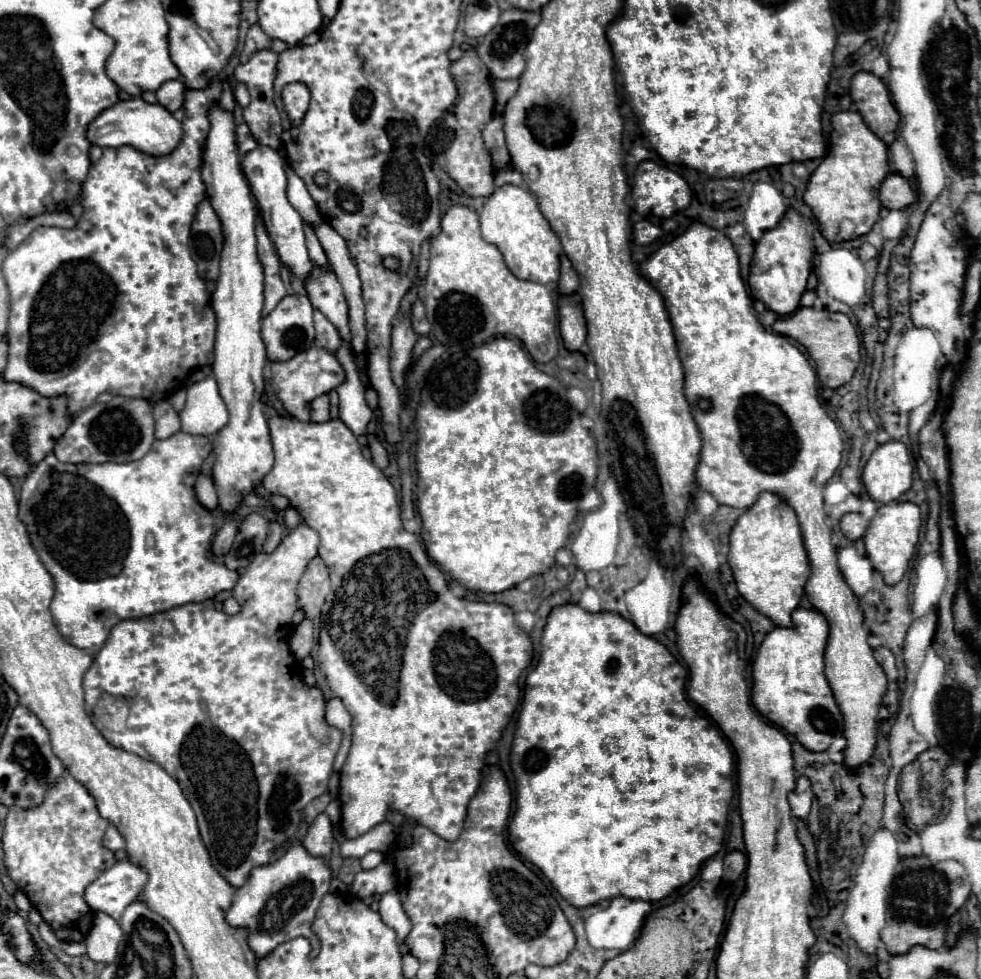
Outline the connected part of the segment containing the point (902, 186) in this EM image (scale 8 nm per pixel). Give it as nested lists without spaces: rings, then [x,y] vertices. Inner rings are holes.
[[[892,173],[882,181],[880,201],[886,209],[906,209],[916,201],[916,193],[902,175]]]

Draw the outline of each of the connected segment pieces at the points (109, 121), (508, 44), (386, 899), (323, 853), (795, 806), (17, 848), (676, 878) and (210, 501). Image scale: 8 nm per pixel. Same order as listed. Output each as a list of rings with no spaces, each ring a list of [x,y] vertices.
[[[128,99],[118,101],[116,105],[104,109],[90,125],[88,125],[88,141],[98,147],[120,147],[120,145],[132,145],[138,151],[150,153],[150,155],[168,155],[174,151],[174,147],[182,139],[182,125],[158,103],[146,103],[144,99]]]
[[[508,9],[500,15],[498,27],[494,27],[494,31],[490,31],[476,47],[478,57],[486,63],[486,67],[490,69],[490,75],[494,79],[518,79],[522,75],[522,71],[524,71],[524,49],[526,49],[530,35],[538,23],[540,23],[540,15],[530,13],[530,11]]]
[[[390,891],[388,895],[382,897],[382,901],[380,901],[380,917],[382,917],[382,921],[384,921],[388,927],[392,927],[392,929],[396,931],[398,945],[402,945],[404,939],[406,939],[406,935],[408,935],[410,929],[412,929],[412,923],[410,923],[410,919],[408,919],[406,911],[402,909],[396,891]]]
[[[320,813],[314,823],[308,827],[308,833],[304,837],[304,847],[318,857],[328,859],[330,849],[334,843],[334,835],[332,835],[332,821],[326,813]]]
[[[800,775],[796,779],[796,789],[790,791],[788,795],[790,807],[792,807],[792,815],[798,819],[806,819],[810,805],[812,805],[812,787],[810,787],[810,779]]]
[[[66,769],[62,773],[62,779],[50,785],[50,791],[46,791],[46,799],[38,807],[8,809],[4,821],[4,837],[2,837],[4,865],[8,867],[10,879],[22,893],[26,893],[30,903],[40,911],[42,919],[52,927],[54,935],[60,941],[80,943],[90,933],[94,913],[84,901],[84,891],[94,879],[98,879],[102,871],[110,869],[116,863],[116,855],[112,851],[106,851],[106,847],[102,847],[102,835],[106,833],[108,825],[110,823],[106,823],[106,819],[98,815],[98,805],[94,803],[94,797]]]
[[[574,603],[554,607],[548,615],[542,633],[540,663],[526,679],[524,703],[510,753],[510,765],[516,777],[516,811],[508,825],[508,837],[514,849],[530,859],[570,905],[582,909],[620,895],[628,899],[660,901],[670,895],[672,889],[686,885],[700,871],[702,863],[720,851],[728,821],[728,805],[732,799],[734,755],[716,725],[694,705],[690,705],[684,695],[684,685],[686,669],[672,657],[672,653],[654,637],[642,635],[622,615],[588,613]]]
[[[200,475],[196,479],[196,485],[194,485],[194,491],[196,491],[196,497],[198,501],[206,507],[206,509],[214,509],[214,483],[210,479],[210,475]]]

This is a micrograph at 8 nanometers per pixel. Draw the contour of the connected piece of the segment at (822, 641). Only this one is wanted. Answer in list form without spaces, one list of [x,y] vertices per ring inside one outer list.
[[[796,609],[792,613],[792,627],[774,627],[762,641],[756,661],[752,665],[752,704],[768,721],[794,735],[810,751],[826,751],[834,737],[842,735],[842,713],[834,701],[832,689],[824,675],[824,647],[828,639],[828,621],[814,609]]]

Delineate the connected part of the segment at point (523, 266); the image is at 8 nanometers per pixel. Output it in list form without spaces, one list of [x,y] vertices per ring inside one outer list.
[[[516,185],[498,187],[484,203],[484,209],[480,213],[480,227],[484,241],[498,247],[508,269],[518,279],[530,279],[544,285],[558,281],[558,257],[562,253],[562,245],[550,223],[540,213],[540,207],[530,191]]]

